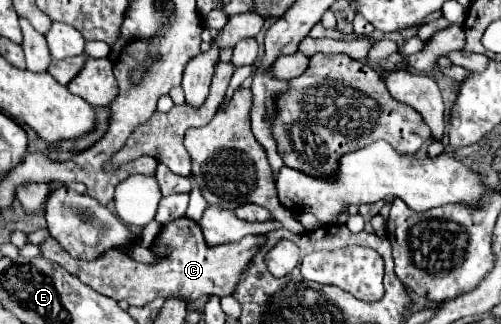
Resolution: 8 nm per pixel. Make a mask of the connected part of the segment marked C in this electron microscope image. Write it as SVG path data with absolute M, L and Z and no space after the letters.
M183 217L175 219L169 225L165 225L159 233L159 241L171 247L171 255L165 259L159 259L157 265L143 265L133 261L129 255L123 251L109 251L109 255L101 255L101 259L95 261L83 261L83 259L73 259L61 251L61 245L53 239L47 237L39 249L43 259L51 259L59 263L63 269L67 269L71 275L77 275L85 285L95 289L97 293L111 297L115 301L127 301L129 305L145 305L149 299L155 297L185 297L191 303L199 299L201 295L233 295L237 289L237 283L241 279L241 273L249 267L261 245L265 245L265 235L249 235L237 243L227 243L227 245L217 245L217 247L207 247L201 227Z

